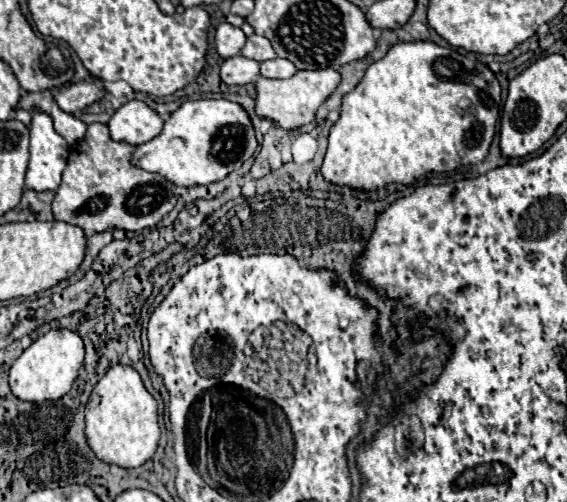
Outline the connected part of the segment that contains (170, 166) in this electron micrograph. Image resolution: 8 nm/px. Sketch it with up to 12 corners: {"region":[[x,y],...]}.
{"region":[[232,100],[184,102],[132,164],[210,184],[254,154]]}

